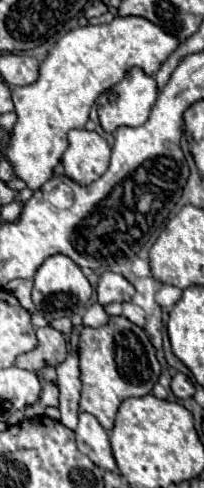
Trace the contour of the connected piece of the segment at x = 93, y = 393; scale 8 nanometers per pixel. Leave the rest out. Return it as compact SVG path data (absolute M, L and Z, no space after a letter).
M109 317L109 321L97 329L85 327L77 347L83 383L79 409L95 415L101 427L111 431L121 401L127 397L143 397L151 393L153 385L157 383L161 367L155 357L155 349L145 329L133 325L125 317Z

